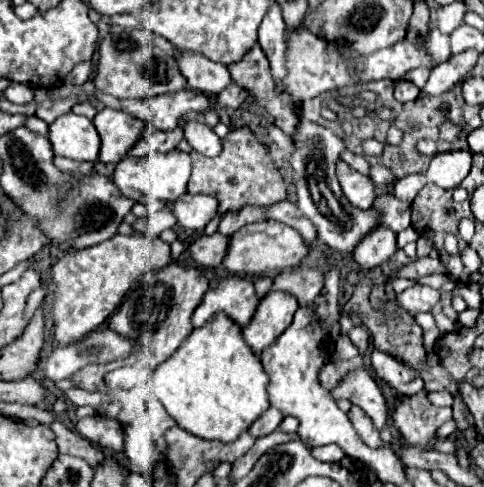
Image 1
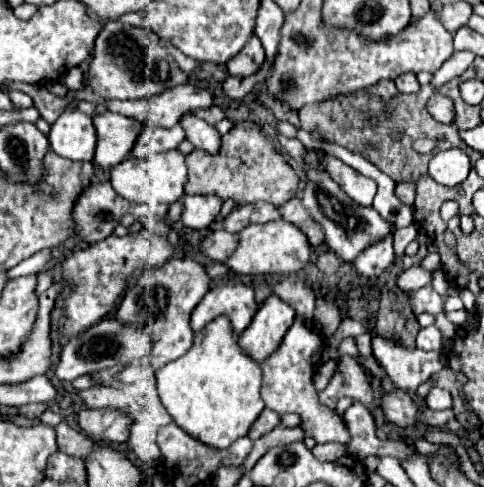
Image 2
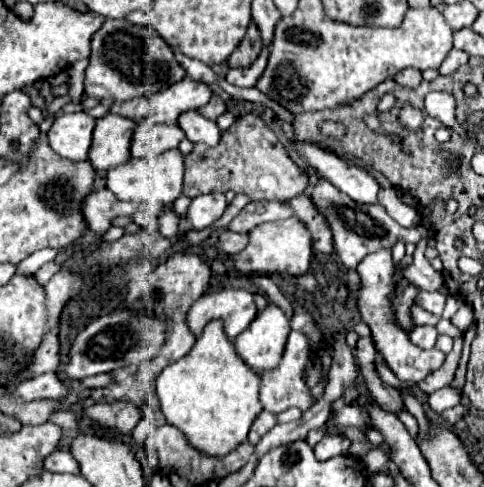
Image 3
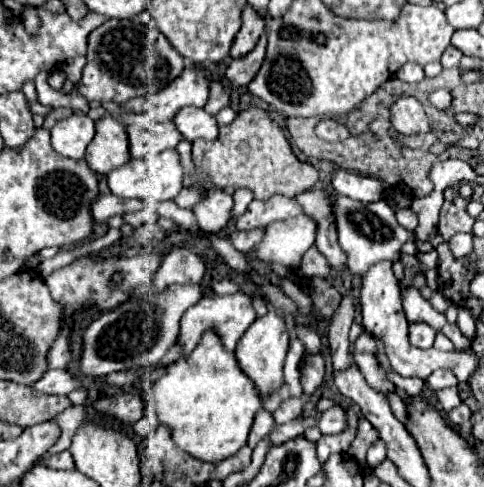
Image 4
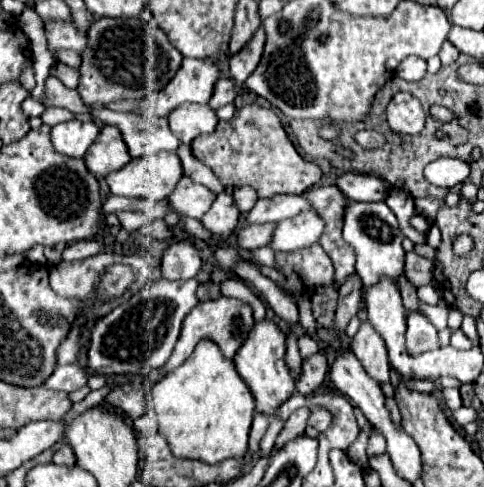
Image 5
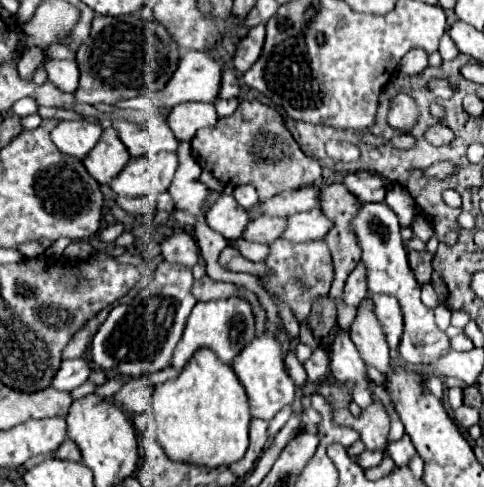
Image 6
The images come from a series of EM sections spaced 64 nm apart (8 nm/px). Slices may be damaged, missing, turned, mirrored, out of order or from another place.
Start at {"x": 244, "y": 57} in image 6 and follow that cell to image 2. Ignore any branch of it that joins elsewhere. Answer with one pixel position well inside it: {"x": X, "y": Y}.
{"x": 237, "y": 90}

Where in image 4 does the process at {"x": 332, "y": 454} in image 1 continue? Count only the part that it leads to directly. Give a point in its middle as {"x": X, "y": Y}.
{"x": 328, "y": 444}

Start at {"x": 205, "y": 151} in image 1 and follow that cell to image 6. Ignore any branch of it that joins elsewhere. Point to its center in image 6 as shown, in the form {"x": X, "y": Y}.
{"x": 187, "y": 119}

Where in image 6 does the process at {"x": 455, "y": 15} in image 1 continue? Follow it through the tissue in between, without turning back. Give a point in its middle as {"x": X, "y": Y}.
{"x": 474, "y": 8}

